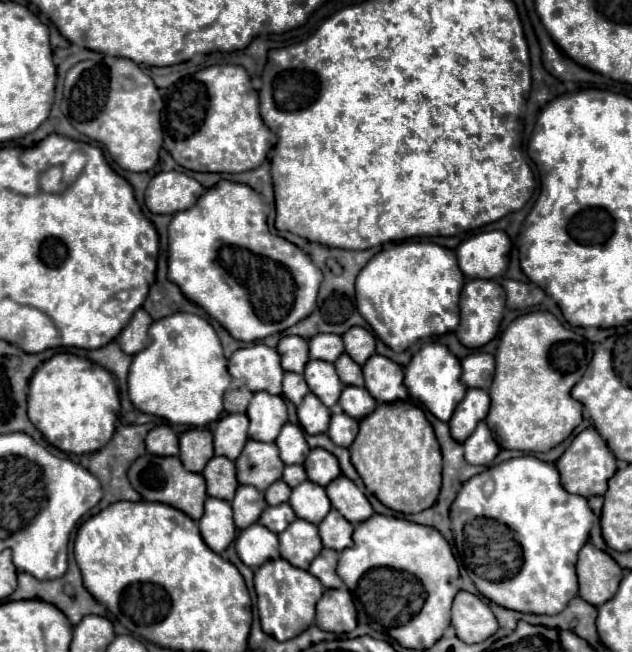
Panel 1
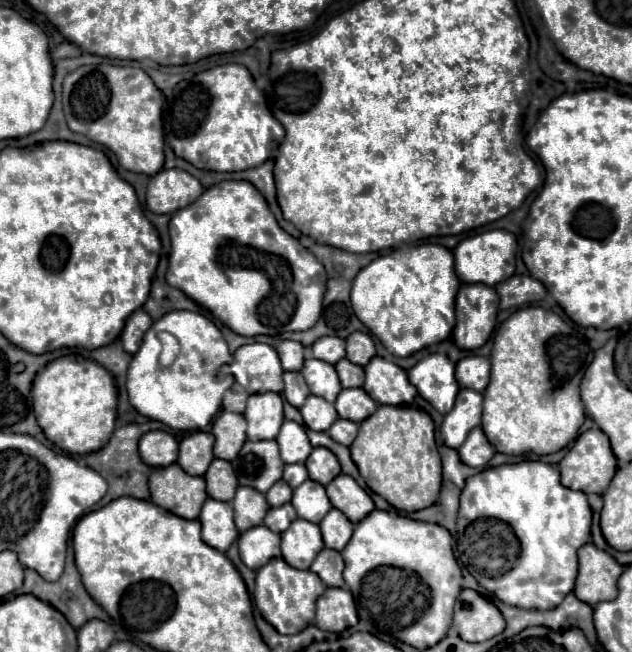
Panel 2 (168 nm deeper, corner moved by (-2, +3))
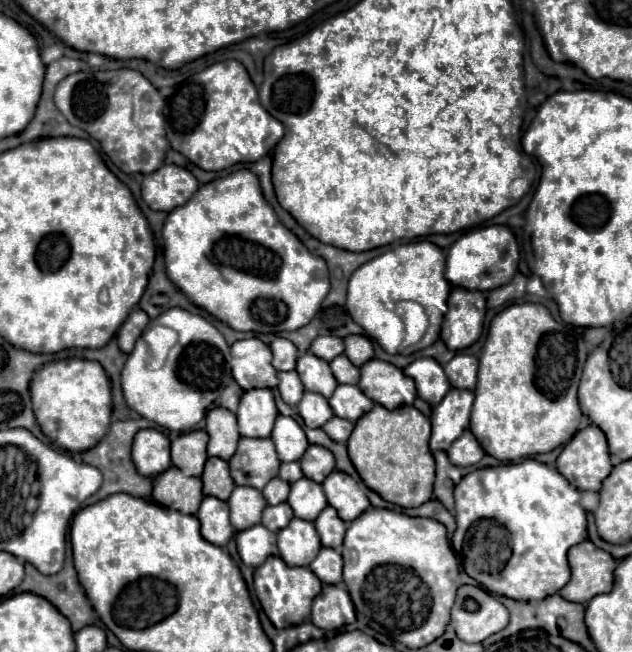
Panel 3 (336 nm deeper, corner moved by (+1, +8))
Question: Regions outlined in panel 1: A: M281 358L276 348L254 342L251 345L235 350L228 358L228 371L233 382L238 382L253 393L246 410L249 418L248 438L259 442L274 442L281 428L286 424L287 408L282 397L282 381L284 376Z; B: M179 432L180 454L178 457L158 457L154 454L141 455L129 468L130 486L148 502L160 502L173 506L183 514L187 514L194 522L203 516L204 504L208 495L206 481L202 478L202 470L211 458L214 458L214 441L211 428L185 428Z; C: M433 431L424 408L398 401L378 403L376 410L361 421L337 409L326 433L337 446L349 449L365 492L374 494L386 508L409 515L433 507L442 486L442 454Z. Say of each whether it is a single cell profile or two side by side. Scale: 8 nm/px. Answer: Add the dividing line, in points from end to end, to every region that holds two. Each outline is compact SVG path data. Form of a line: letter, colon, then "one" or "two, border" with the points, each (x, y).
A: two, border (253, 393), (263, 390), (281, 395)
B: two, border (178, 456), (181, 464), (186, 469), (201, 473)
C: two, border (360, 421), (358, 431), (349, 448)

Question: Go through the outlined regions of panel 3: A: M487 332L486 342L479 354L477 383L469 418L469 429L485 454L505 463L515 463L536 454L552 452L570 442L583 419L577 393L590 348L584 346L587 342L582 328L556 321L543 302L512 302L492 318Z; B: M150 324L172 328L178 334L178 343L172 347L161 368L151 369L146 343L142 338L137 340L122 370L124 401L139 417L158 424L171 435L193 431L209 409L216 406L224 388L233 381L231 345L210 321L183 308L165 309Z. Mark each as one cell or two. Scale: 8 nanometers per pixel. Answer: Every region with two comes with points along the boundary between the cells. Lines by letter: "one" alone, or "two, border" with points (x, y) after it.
A: one
B: one

